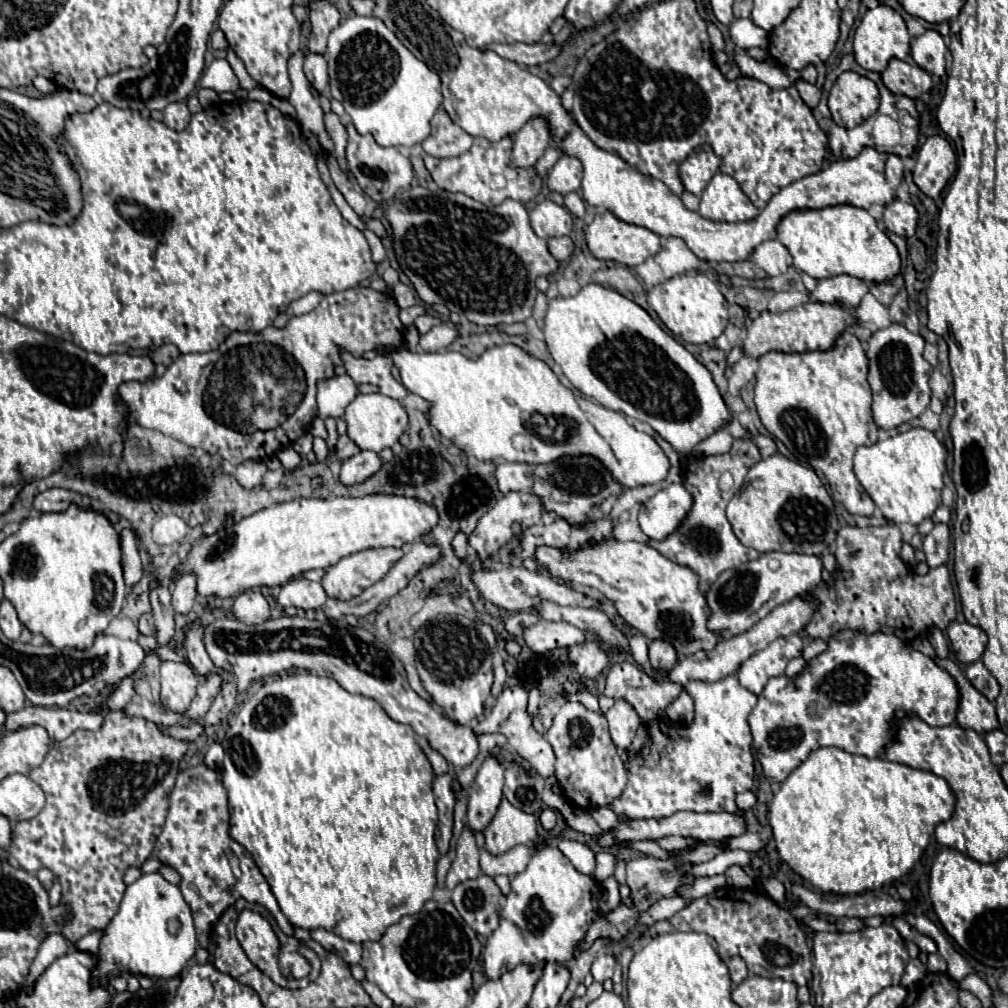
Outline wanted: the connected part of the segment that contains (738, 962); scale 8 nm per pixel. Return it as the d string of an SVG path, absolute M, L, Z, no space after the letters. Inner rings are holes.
M734 957L734 959L728 961L728 969L730 969L730 977L732 977L732 981L734 981L736 985L742 983L742 981L748 977L746 963L744 963L742 959L738 959L738 957Z

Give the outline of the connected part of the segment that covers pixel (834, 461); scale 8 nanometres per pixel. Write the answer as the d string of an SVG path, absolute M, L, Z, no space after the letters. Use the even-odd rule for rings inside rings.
M846 331L830 351L770 351L762 355L756 373L754 403L762 425L780 439L802 465L818 471L834 501L842 503L852 515L874 513L876 505L852 469L856 447L874 445L880 433L870 409L868 357L852 333Z

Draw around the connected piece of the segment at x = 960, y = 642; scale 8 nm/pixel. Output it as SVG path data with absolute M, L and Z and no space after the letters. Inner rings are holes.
M950 623L946 631L952 651L960 663L974 663L986 649L986 633L970 623Z

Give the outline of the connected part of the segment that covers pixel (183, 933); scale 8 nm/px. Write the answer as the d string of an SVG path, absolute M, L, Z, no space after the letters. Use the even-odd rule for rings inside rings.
M160 873L142 875L138 881L126 887L124 899L118 913L106 925L100 949L96 953L96 965L92 969L92 985L108 985L112 977L122 973L144 975L152 979L172 979L182 973L188 959L196 953L196 927L190 905L184 901L182 891L168 883ZM176 919L180 923L178 933L168 931L168 921Z

